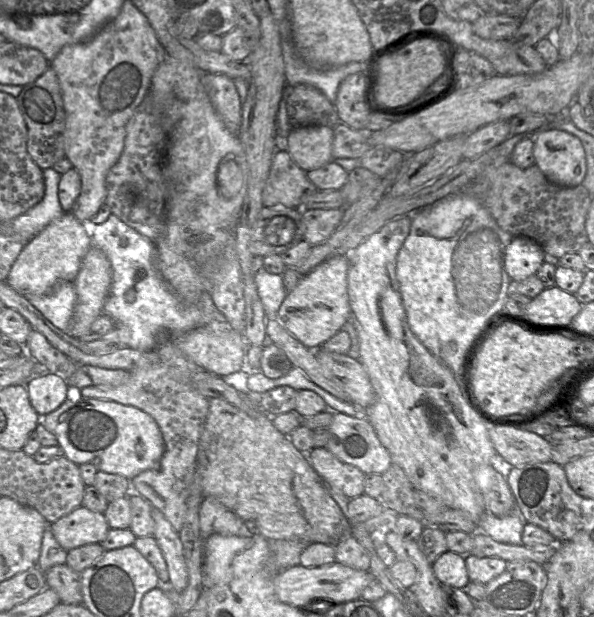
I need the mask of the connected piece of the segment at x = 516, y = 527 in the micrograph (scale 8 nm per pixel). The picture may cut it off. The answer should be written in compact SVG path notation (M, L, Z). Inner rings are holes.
M515 505L509 514L502 517L484 512L478 521L478 531L484 532L501 543L522 545L522 531L525 523L520 510Z

